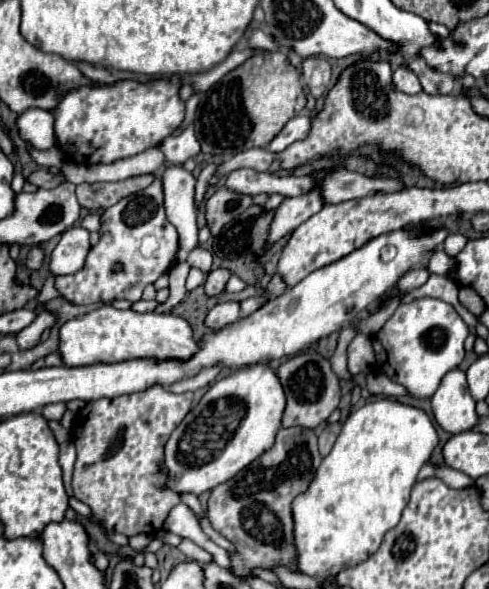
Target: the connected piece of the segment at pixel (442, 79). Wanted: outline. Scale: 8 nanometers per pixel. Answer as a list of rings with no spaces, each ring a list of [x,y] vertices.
[[[415,57],[415,59],[407,61],[407,65],[409,65],[411,71],[415,71],[415,75],[421,81],[421,87],[427,93],[431,93],[431,95],[449,95],[449,93],[455,93],[455,77],[453,75],[429,67],[425,63],[425,59],[421,59],[421,57]]]

